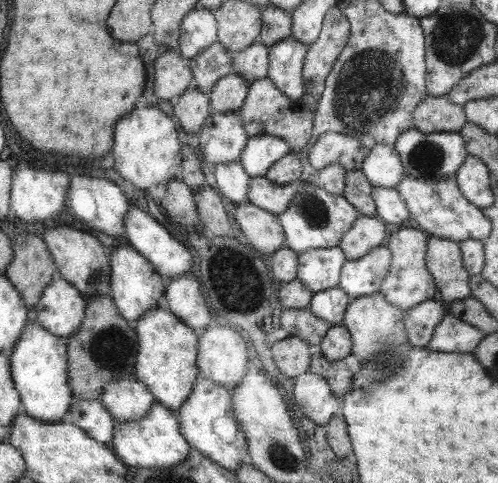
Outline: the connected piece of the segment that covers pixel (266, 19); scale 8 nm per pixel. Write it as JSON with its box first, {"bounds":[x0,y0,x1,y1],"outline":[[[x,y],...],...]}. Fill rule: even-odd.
{"bounds":[257,6,292,46],"outline":[[[269,6],[261,9],[263,27],[257,42],[271,46],[291,36],[292,16],[283,9]]]}

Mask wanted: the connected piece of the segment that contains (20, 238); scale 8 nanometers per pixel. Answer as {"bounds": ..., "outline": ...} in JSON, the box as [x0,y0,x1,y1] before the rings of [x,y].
{"bounds":[4,232,57,308],"outline":[[[32,232],[13,234],[13,262],[4,274],[30,308],[40,302],[45,287],[57,275],[48,246]]]}

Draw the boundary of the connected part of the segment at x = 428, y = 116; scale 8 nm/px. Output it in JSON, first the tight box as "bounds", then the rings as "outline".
{"bounds":[413,95,465,133],"outline":[[[427,95],[413,111],[413,129],[422,133],[459,133],[465,124],[462,106],[455,106],[447,95]]]}

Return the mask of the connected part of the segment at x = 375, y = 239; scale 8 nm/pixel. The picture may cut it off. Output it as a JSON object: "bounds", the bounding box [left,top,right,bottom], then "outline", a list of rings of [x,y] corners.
{"bounds":[337,214,385,261],"outline":[[[359,214],[356,222],[340,238],[337,246],[344,252],[347,261],[360,259],[372,248],[381,246],[385,238],[385,222],[377,217]]]}

